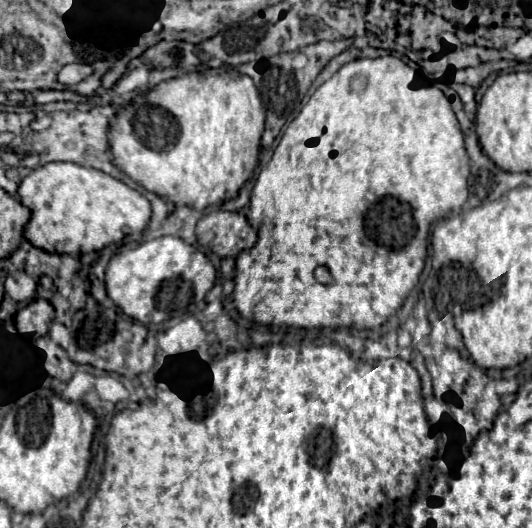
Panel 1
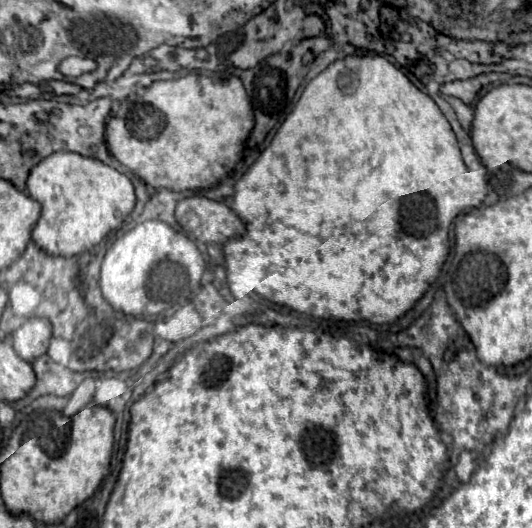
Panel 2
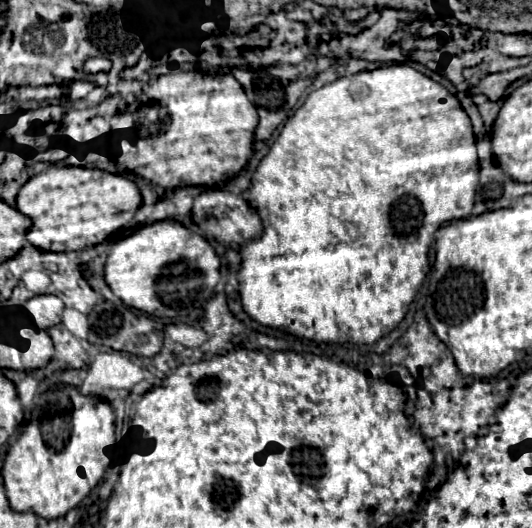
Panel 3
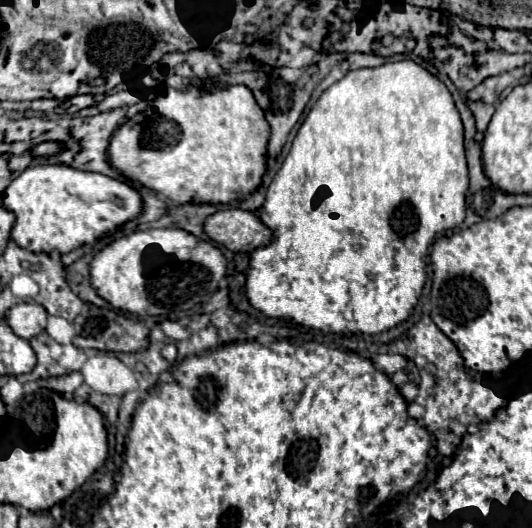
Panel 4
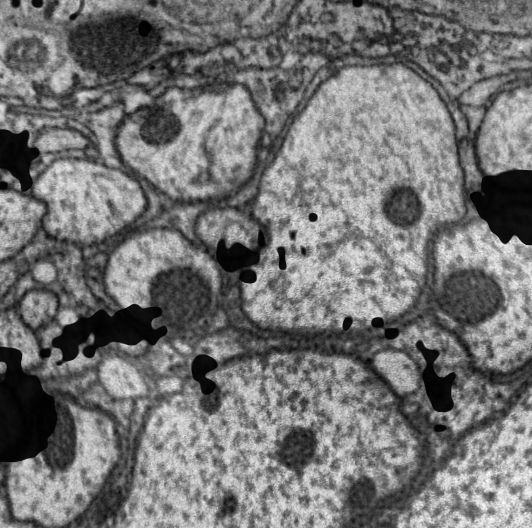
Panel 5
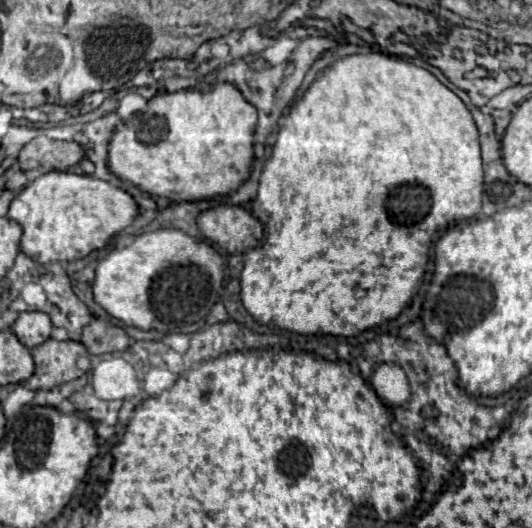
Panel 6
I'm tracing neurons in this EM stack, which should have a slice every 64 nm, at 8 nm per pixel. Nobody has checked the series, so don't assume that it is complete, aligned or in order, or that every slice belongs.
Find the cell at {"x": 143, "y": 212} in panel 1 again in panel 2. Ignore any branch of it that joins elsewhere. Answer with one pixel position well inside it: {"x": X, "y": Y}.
{"x": 80, "y": 202}

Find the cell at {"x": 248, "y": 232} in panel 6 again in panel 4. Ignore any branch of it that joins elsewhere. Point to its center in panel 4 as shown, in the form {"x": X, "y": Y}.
{"x": 239, "y": 229}

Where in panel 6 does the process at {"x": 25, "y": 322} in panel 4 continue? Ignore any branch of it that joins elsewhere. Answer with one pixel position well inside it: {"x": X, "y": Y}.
{"x": 33, "y": 328}

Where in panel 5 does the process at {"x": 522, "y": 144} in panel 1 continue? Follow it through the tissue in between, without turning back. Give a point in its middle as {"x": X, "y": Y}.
{"x": 523, "y": 139}

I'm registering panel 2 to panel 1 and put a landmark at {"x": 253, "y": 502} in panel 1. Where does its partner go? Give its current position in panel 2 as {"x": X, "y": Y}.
{"x": 245, "y": 484}

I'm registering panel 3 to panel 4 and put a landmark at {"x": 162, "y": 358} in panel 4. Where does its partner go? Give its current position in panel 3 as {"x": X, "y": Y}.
{"x": 169, "y": 361}

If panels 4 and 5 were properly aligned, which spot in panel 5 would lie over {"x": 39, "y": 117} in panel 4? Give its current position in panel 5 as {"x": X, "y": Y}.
{"x": 42, "y": 111}

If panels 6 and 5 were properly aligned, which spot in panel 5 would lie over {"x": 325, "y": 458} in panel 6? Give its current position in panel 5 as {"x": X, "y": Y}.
{"x": 324, "y": 442}

